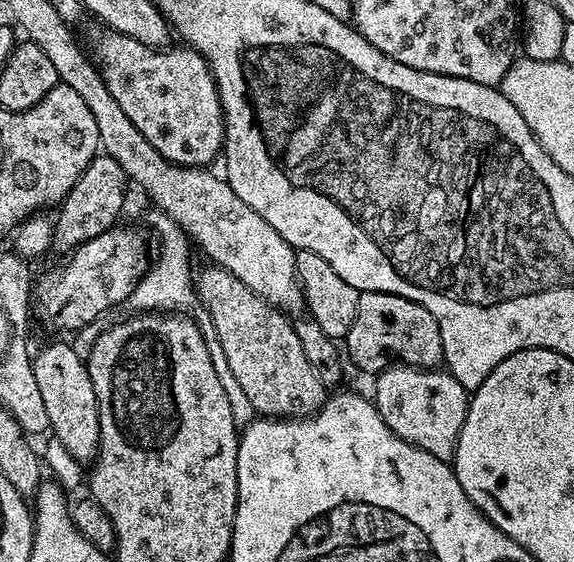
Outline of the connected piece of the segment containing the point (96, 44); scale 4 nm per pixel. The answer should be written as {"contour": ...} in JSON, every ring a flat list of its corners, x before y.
{"contour":[[98,28,90,46,92,61,102,71,102,79,108,92,112,92,116,104,124,108,124,116,128,116,128,120,132,120,132,124,140,128,148,144,152,144,152,148,156,148,160,156,164,156,176,166,206,168,211,165,210,161,217,154,219,157,223,153,226,141,226,121,222,115,218,86,214,83,214,73,210,71,210,65,204,60,202,54,189,48,174,50,175,48,145,46,132,40,132,36,109,28]]}

